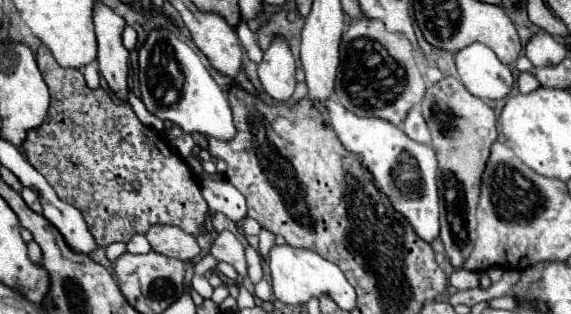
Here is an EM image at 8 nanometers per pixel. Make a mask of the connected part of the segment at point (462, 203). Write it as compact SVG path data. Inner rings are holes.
M443 77L435 85L431 85L423 97L421 109L433 137L431 147L439 161L437 169L437 187L441 203L439 239L445 245L445 255L449 257L451 265L459 269L463 267L477 239L475 207L479 201L481 175L489 159L489 149L491 143L497 139L495 113L487 103L471 95L457 77Z

